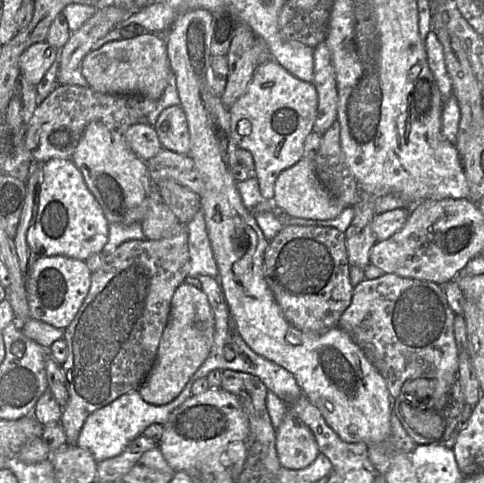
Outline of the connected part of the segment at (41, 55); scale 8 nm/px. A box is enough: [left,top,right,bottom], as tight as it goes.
[19,41,60,86]

